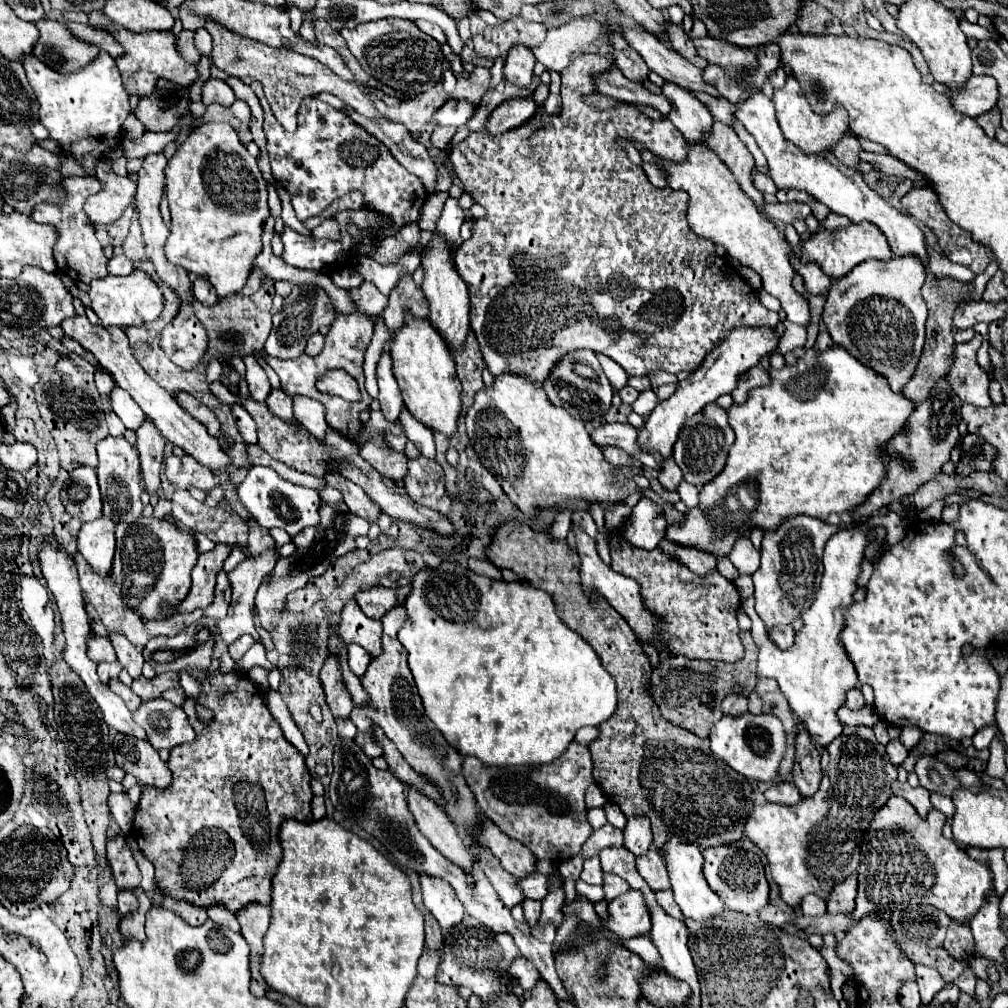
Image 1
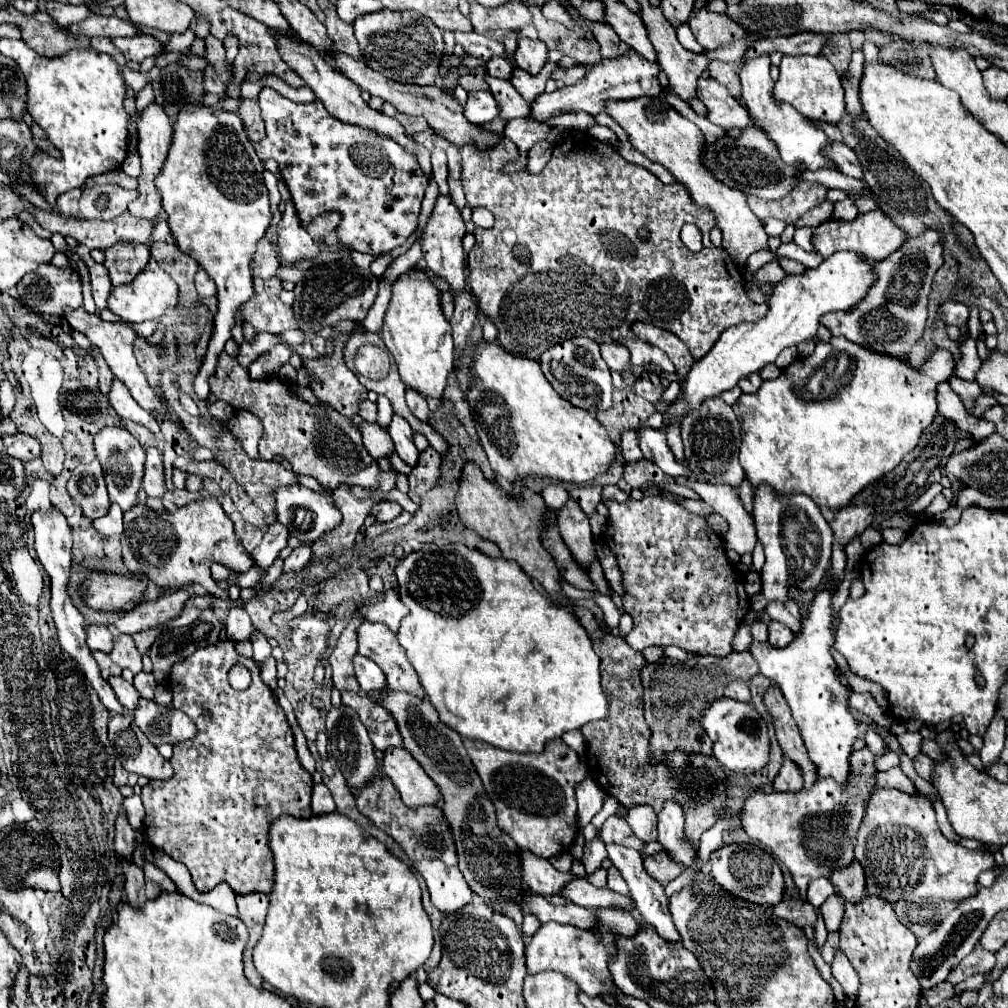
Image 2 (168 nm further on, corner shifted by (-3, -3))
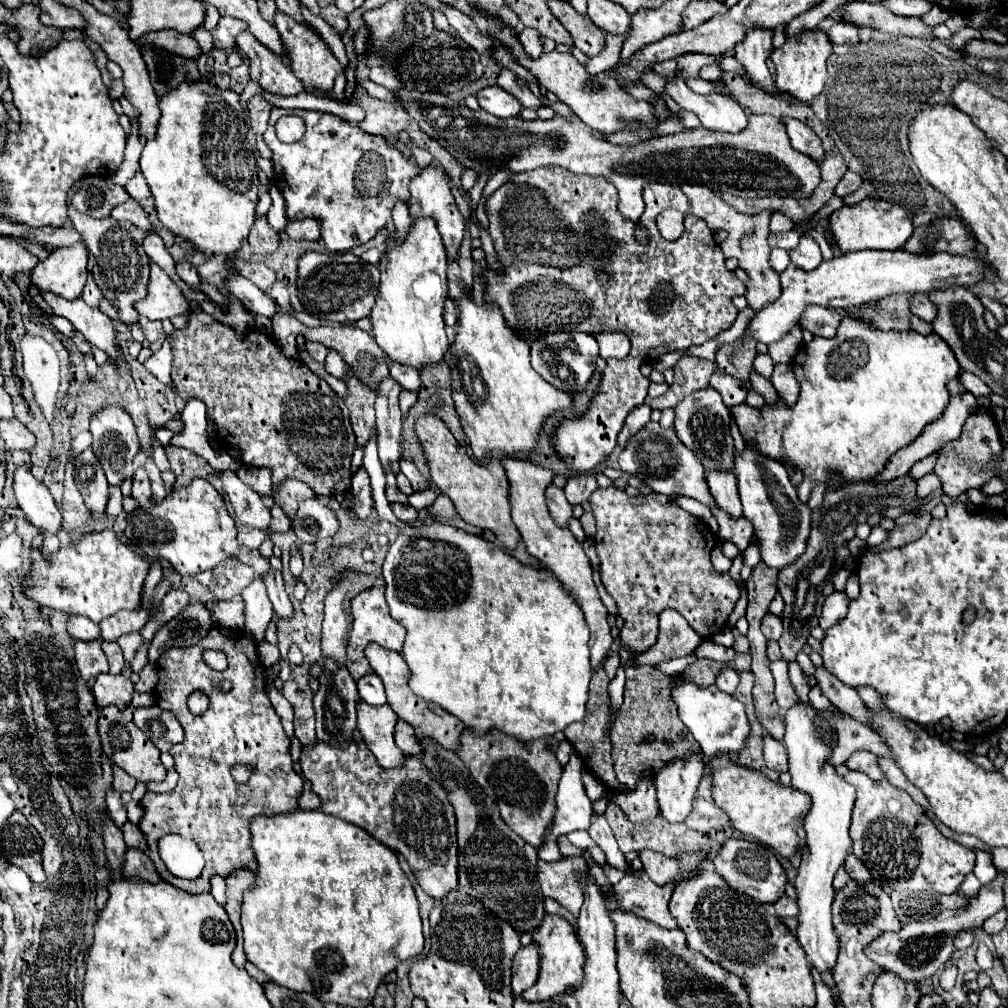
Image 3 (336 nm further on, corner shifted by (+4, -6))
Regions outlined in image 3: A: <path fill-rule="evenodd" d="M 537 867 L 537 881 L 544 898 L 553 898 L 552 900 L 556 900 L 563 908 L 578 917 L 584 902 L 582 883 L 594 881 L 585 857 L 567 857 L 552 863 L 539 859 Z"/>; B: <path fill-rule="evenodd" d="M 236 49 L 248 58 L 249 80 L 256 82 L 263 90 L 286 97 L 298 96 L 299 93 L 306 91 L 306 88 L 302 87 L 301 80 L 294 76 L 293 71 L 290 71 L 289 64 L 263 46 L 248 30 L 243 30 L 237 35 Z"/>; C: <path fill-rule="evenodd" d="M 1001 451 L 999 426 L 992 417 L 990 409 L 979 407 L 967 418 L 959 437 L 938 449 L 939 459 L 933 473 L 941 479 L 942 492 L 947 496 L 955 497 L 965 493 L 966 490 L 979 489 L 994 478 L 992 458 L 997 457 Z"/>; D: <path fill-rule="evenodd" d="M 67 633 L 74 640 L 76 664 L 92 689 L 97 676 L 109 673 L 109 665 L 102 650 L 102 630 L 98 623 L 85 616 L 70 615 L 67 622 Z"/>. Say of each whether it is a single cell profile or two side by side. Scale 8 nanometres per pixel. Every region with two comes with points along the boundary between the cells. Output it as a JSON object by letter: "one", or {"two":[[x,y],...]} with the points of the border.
{"A":"one","B":"one","C":"one","D":{"two":[[100,640],[83,641],[76,639],[74,641]]}}

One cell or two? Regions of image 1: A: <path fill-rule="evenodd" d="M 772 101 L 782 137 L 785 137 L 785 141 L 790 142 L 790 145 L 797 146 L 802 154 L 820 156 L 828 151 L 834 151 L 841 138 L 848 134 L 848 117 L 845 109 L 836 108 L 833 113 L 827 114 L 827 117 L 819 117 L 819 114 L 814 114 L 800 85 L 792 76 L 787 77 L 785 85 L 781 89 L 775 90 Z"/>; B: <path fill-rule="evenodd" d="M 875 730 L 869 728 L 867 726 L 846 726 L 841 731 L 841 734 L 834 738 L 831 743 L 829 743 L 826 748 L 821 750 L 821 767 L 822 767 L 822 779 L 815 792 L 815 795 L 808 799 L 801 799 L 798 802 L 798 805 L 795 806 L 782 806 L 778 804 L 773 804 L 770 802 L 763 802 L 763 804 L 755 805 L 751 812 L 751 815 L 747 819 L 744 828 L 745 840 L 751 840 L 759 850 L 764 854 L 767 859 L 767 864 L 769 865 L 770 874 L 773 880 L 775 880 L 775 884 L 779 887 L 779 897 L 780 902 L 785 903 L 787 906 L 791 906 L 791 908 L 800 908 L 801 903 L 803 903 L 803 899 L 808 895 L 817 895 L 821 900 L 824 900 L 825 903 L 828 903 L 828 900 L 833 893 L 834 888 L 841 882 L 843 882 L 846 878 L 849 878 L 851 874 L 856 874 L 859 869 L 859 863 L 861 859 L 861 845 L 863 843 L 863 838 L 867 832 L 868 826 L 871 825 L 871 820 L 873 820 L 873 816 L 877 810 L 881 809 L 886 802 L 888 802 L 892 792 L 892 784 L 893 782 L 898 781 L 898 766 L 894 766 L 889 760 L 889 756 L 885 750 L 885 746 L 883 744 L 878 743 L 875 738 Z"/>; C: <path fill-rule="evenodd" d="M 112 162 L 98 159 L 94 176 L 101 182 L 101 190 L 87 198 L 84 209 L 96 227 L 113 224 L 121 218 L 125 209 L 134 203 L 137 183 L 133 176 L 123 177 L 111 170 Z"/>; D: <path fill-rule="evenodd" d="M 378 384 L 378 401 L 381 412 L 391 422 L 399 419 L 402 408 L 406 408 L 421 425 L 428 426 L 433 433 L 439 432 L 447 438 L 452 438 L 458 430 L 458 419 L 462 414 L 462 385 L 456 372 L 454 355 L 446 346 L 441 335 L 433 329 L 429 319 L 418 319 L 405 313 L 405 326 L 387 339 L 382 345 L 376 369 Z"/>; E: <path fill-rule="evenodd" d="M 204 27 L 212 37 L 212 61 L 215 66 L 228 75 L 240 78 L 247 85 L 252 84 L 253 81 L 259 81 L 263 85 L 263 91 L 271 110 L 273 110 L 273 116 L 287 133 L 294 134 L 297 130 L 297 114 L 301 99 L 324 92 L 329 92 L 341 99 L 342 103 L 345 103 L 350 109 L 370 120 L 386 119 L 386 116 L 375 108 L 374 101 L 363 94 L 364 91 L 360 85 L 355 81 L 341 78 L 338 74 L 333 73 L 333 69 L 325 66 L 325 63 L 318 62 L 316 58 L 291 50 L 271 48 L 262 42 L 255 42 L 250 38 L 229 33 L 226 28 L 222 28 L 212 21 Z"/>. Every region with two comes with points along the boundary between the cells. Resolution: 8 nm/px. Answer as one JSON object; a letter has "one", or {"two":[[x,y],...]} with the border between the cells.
{"A":"one","B":"one","C":"one","D":{"two":[[392,339],[390,346],[392,373],[398,384],[404,406]]},"E":"one"}

